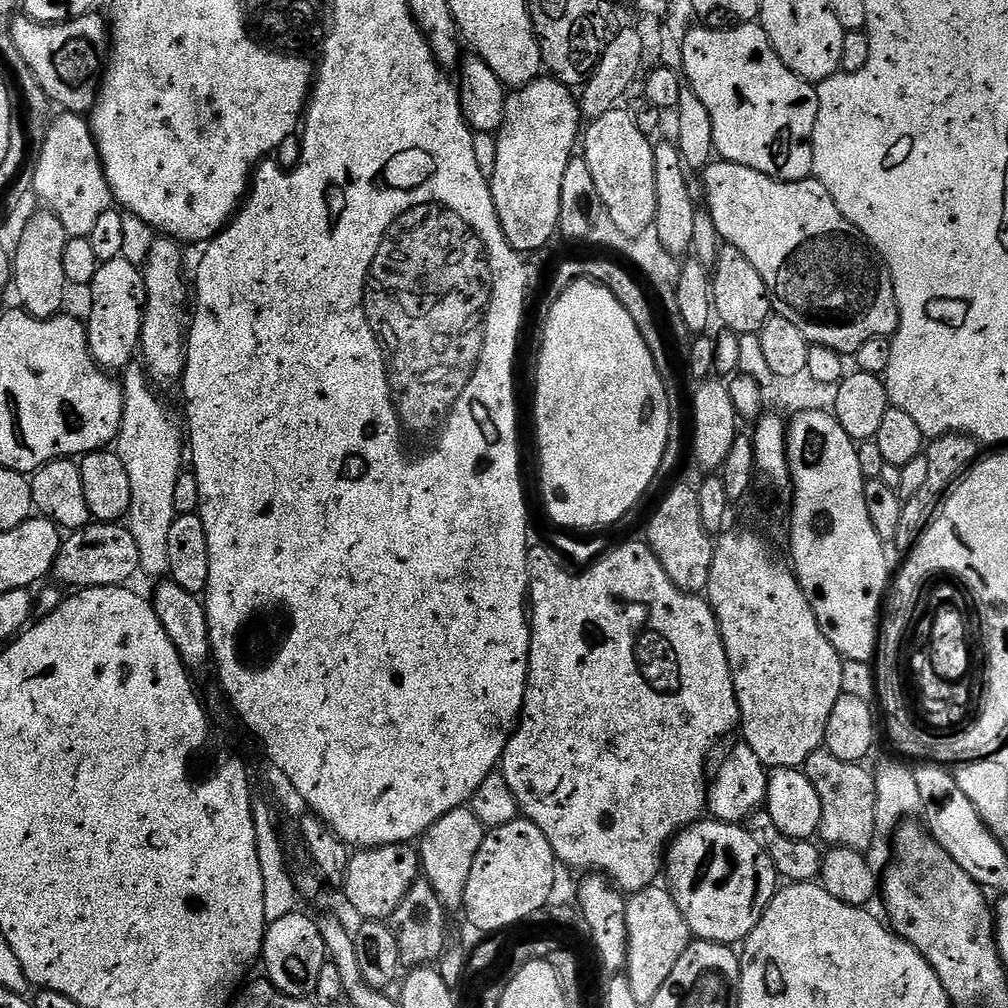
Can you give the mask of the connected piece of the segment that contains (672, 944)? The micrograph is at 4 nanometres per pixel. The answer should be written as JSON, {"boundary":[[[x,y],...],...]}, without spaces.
{"boundary":[[[653,886],[631,893],[626,900],[626,934],[628,935],[627,973],[634,998],[641,1006],[651,1005],[654,994],[662,990],[666,978],[678,966],[678,958],[694,942],[690,927],[678,910],[667,887]]]}

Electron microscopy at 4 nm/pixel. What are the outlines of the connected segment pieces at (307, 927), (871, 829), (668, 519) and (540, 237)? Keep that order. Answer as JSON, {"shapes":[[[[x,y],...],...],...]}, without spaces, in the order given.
{"shapes":[[[[293,914],[281,920],[273,920],[267,925],[262,965],[268,971],[267,979],[279,992],[284,992],[287,996],[308,998],[315,993],[318,978],[324,969],[326,960],[322,953],[325,949],[317,921],[300,915]]],[[[823,746],[806,758],[802,770],[806,778],[810,778],[810,786],[818,790],[818,799],[822,801],[822,822],[818,836],[825,845],[828,843],[832,848],[849,848],[867,853],[868,847],[878,837],[876,778],[864,767],[863,763],[842,762],[842,758],[834,758],[834,754],[830,754]]],[[[678,484],[669,487],[664,499],[655,505],[653,512],[656,513],[648,524],[646,543],[658,562],[662,562],[662,570],[666,570],[674,586],[683,592],[700,594],[708,587],[714,540],[702,526],[702,514],[698,514],[697,489]]],[[[541,78],[524,88],[515,89],[506,102],[504,125],[496,136],[498,166],[494,166],[490,183],[494,206],[498,210],[498,222],[510,246],[521,254],[529,254],[528,252],[546,247],[560,227],[562,178],[566,175],[566,166],[577,151],[578,141],[582,136],[582,113],[577,97],[572,97],[572,92],[573,89],[561,80]]]]}

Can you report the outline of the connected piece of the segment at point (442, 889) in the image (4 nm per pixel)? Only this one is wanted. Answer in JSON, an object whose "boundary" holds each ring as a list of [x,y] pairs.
{"boundary":[[[465,806],[450,810],[450,814],[442,814],[442,818],[438,818],[438,822],[434,822],[434,826],[430,826],[430,830],[418,841],[423,879],[428,881],[438,902],[449,914],[463,909],[466,882],[470,882],[470,870],[474,867],[474,858],[478,858],[485,831],[485,826],[471,807]]]}

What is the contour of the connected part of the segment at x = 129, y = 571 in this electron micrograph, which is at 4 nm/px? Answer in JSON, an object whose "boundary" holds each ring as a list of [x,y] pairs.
{"boundary":[[[89,522],[85,528],[75,529],[72,536],[63,541],[60,553],[56,559],[54,576],[57,576],[64,584],[69,584],[69,589],[81,588],[115,588],[129,583],[132,575],[140,572],[140,559],[138,558],[138,546],[134,546],[134,534],[120,522]]]}

